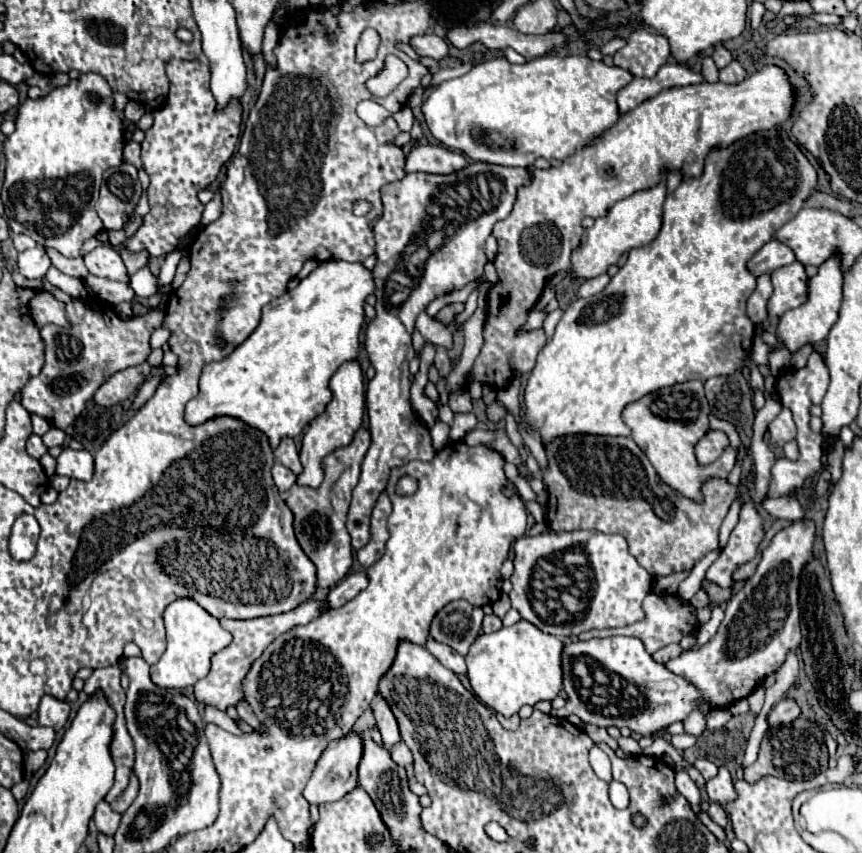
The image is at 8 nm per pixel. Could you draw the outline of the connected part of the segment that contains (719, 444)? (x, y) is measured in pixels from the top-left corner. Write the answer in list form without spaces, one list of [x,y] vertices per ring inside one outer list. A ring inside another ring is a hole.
[[[709,430],[707,436],[703,440],[699,440],[699,444],[695,448],[697,460],[701,464],[711,464],[711,462],[715,462],[723,454],[723,450],[727,446],[729,446],[729,438],[727,438],[725,432],[721,432],[721,430]]]

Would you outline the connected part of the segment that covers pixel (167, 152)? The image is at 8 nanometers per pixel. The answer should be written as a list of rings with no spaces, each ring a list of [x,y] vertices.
[[[171,60],[167,64],[167,76],[169,76],[169,94],[167,104],[161,110],[153,112],[153,126],[145,132],[145,140],[141,144],[141,160],[143,168],[151,178],[147,196],[151,212],[145,216],[143,226],[137,230],[133,238],[127,240],[129,250],[139,252],[145,248],[149,256],[165,256],[177,248],[177,244],[187,236],[191,228],[195,228],[201,222],[203,204],[199,202],[197,194],[205,190],[221,172],[223,164],[233,156],[235,144],[239,140],[239,124],[241,124],[241,104],[231,102],[225,110],[217,110],[217,102],[213,100],[213,94],[209,92],[209,64],[207,60]]]

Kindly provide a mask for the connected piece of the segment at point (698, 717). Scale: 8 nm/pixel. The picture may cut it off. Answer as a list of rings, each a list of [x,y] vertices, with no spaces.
[[[695,708],[695,710],[683,720],[685,734],[691,734],[691,736],[695,736],[695,738],[705,732],[705,726],[707,726],[707,718],[705,718],[705,714],[703,714],[699,708]]]

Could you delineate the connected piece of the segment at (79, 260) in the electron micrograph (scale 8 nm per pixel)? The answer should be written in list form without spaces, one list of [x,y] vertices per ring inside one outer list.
[[[47,250],[47,254],[49,254],[53,266],[55,266],[59,272],[63,272],[63,274],[69,274],[69,276],[79,278],[79,280],[83,280],[83,278],[89,274],[87,268],[85,268],[85,264],[83,264],[83,256],[67,258],[67,256],[63,256],[63,254],[55,252],[55,250]]]

